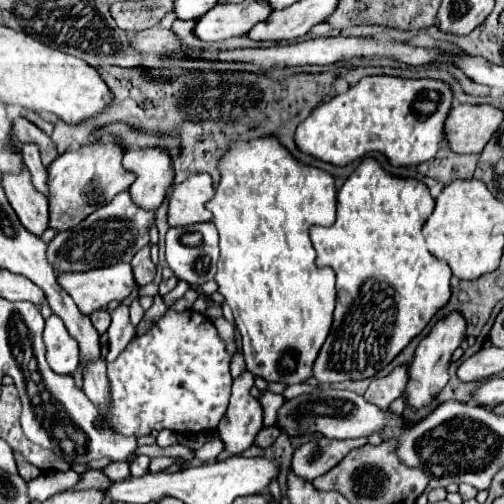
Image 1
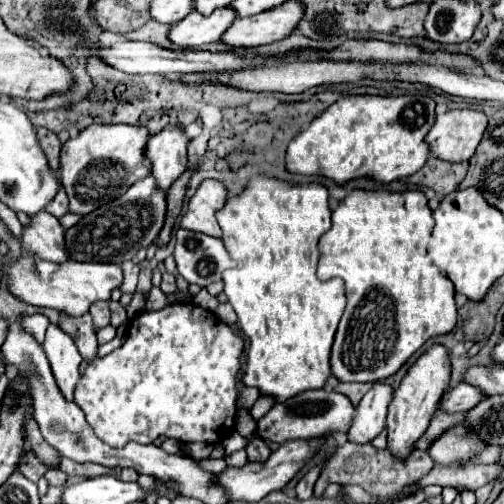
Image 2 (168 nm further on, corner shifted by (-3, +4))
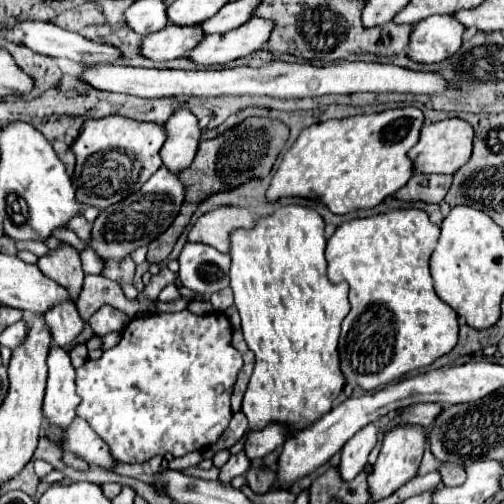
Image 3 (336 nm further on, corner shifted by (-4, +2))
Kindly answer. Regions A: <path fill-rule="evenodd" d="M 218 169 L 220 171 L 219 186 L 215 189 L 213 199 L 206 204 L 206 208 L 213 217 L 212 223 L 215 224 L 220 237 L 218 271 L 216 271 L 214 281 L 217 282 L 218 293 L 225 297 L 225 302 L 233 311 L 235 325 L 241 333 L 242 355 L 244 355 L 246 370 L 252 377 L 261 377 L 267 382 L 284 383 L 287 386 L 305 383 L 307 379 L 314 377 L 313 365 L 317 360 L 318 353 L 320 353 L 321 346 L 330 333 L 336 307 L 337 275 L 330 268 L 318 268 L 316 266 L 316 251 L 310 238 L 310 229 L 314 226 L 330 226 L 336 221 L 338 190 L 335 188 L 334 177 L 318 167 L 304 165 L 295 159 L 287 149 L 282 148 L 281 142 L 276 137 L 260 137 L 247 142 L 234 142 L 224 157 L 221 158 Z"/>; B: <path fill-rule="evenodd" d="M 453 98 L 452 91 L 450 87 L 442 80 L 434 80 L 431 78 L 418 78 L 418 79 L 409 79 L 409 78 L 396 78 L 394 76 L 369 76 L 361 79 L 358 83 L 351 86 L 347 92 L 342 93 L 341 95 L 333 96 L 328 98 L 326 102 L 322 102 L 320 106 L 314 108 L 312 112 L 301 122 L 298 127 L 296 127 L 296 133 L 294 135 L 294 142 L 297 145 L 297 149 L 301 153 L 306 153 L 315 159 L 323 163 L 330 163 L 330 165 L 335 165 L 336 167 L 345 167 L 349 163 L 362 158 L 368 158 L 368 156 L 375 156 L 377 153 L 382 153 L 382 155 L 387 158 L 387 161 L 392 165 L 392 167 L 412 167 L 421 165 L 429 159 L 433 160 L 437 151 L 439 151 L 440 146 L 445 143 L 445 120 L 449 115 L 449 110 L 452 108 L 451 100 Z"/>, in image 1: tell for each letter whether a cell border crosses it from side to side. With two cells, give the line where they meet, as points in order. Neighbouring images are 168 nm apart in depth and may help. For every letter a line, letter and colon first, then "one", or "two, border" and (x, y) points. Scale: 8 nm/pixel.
A: one
B: one

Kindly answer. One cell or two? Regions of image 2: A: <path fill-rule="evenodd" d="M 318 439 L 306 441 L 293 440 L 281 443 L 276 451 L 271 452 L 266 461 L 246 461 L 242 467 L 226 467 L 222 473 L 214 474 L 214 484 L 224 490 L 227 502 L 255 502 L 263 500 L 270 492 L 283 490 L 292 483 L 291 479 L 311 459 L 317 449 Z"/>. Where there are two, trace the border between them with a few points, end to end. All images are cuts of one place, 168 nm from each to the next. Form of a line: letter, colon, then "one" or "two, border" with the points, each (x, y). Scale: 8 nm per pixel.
A: one

